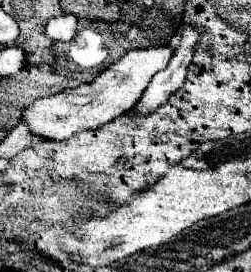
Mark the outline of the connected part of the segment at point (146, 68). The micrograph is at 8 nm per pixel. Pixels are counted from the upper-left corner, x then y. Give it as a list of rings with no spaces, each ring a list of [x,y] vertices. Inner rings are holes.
[[[170,46],[130,50],[118,62],[114,62],[110,68],[98,74],[90,84],[80,84],[76,88],[68,88],[54,96],[32,102],[24,110],[22,120],[28,122],[30,132],[34,136],[40,136],[46,140],[66,140],[82,130],[96,130],[112,122],[114,118],[130,112],[136,106],[136,102],[140,102],[140,96],[148,88],[152,76],[168,66],[172,54],[174,52]]]

